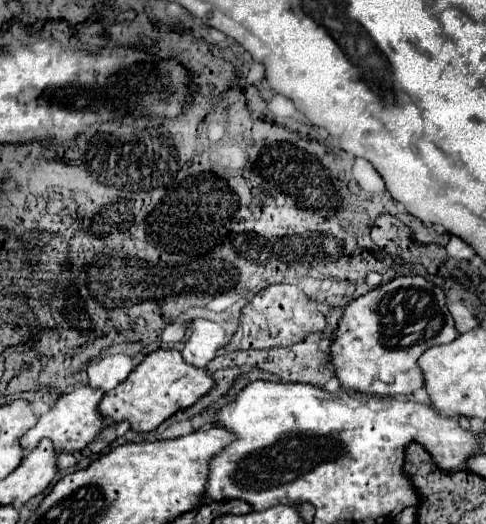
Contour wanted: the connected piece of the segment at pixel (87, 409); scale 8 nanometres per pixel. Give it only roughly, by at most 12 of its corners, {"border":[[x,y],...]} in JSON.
{"border":[[78,387],[22,437],[30,451],[40,439],[56,455],[82,451],[104,427],[104,393]]}

